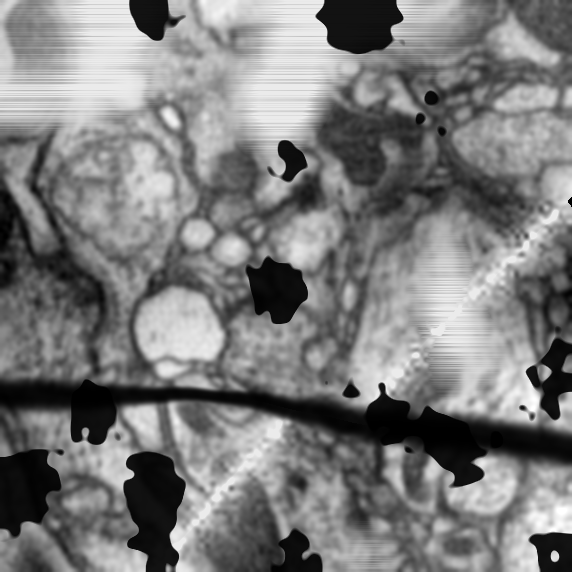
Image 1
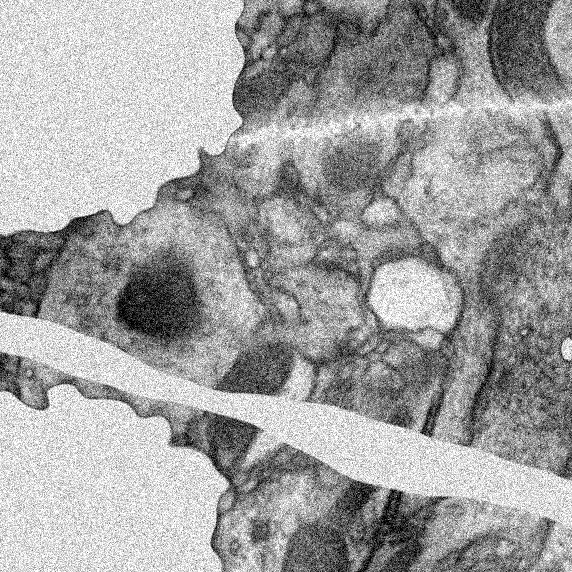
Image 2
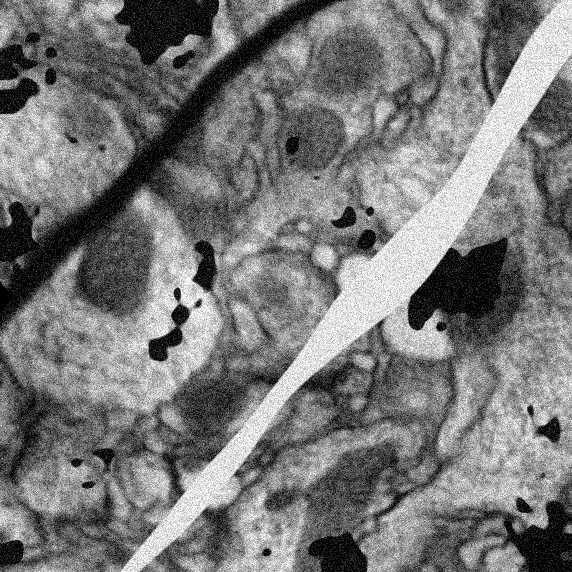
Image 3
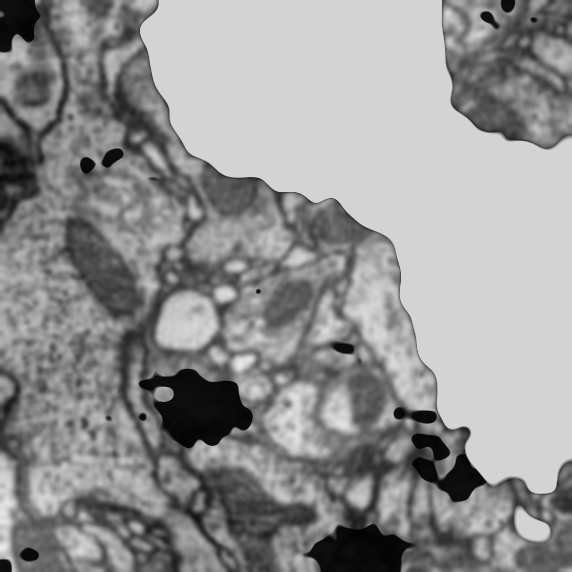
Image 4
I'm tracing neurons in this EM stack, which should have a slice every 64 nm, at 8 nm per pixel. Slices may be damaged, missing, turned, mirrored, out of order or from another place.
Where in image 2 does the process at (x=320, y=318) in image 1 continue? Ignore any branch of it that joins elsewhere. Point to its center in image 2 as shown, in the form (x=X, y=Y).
(x=355, y=94)

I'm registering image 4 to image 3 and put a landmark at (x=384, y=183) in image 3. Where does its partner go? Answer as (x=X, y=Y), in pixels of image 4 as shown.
(x=162, y=218)

